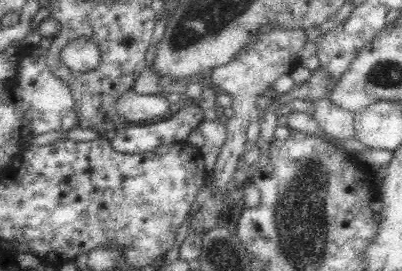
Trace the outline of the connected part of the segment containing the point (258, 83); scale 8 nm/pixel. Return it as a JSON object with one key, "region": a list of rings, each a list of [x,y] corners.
{"region":[[[274,27],[261,35],[256,43],[251,43],[248,51],[236,54],[228,63],[219,65],[210,71],[209,79],[214,87],[218,87],[223,93],[231,97],[230,108],[234,111],[231,117],[224,119],[227,136],[219,155],[212,159],[211,174],[208,183],[213,185],[215,196],[208,198],[202,209],[192,215],[191,229],[195,231],[211,230],[216,226],[218,211],[222,209],[222,201],[227,197],[226,183],[233,179],[234,170],[241,165],[242,154],[245,149],[245,132],[248,125],[254,121],[260,121],[262,110],[257,104],[257,99],[266,91],[273,91],[276,80],[285,74],[289,74],[294,68],[301,65],[300,51],[307,43],[307,35],[304,29],[280,29]]]}

